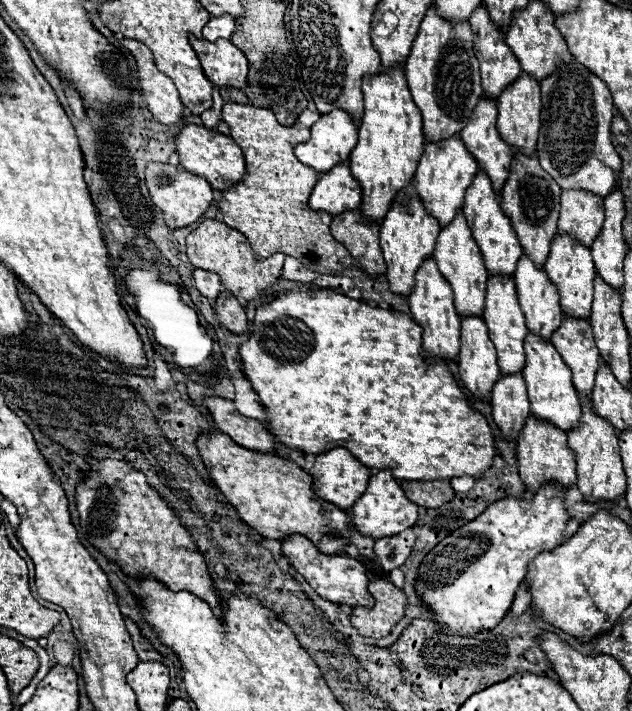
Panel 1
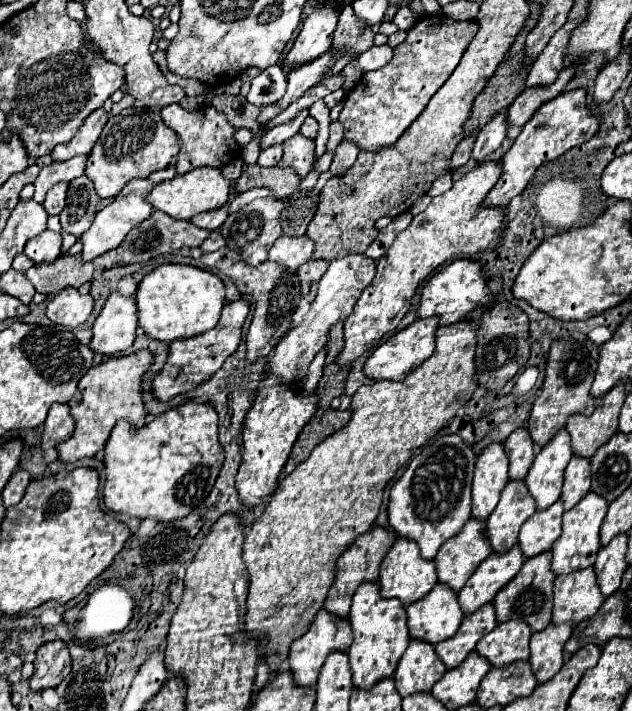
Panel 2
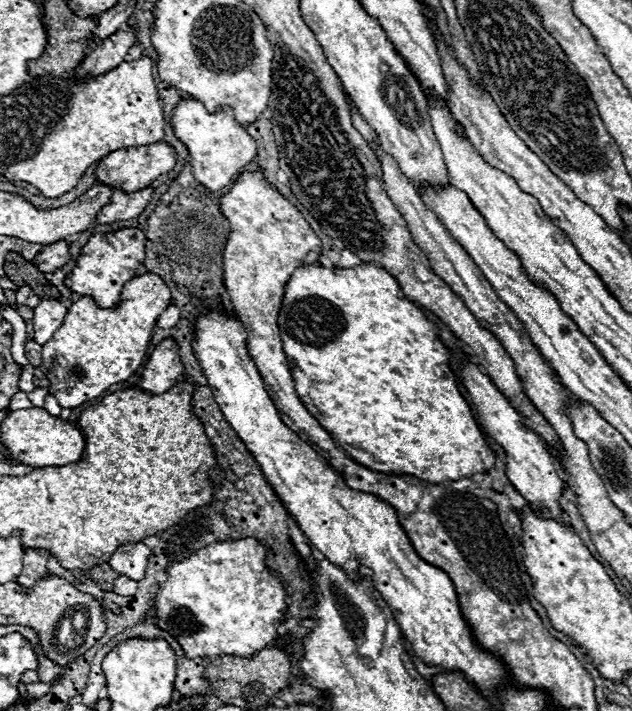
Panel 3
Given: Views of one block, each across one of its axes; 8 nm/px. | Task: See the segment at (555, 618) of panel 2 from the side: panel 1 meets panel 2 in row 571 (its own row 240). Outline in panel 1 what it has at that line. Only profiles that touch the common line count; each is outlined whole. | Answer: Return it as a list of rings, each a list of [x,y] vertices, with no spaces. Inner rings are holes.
[[[562,190],[560,194],[560,234],[576,234],[588,246],[600,234],[604,222],[604,198],[588,190]]]

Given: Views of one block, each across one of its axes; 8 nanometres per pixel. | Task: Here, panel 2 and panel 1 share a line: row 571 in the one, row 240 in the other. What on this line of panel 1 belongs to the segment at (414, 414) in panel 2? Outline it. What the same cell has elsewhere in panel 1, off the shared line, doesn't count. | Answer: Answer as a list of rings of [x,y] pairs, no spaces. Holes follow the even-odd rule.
[[[236,102],[224,104],[222,118],[230,126],[232,140],[246,156],[246,176],[234,188],[222,192],[218,208],[224,224],[242,232],[252,250],[262,258],[282,252],[298,258],[308,270],[318,274],[336,274],[352,268],[354,258],[330,234],[334,216],[308,206],[310,192],[318,182],[318,172],[298,162],[294,148],[310,138],[310,128],[298,122],[290,128],[282,126],[270,110]]]

